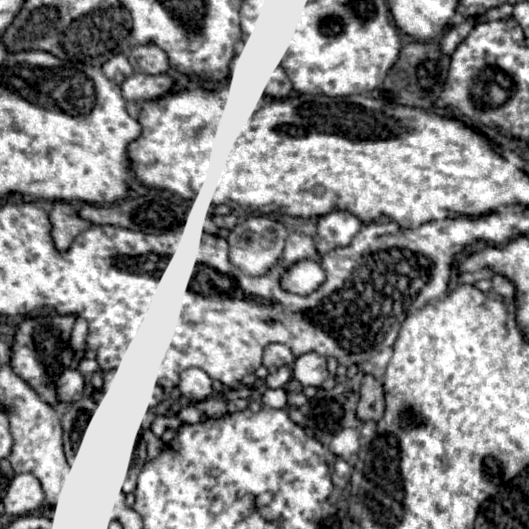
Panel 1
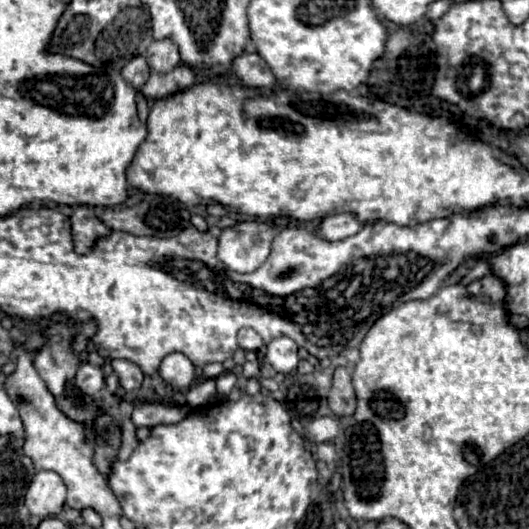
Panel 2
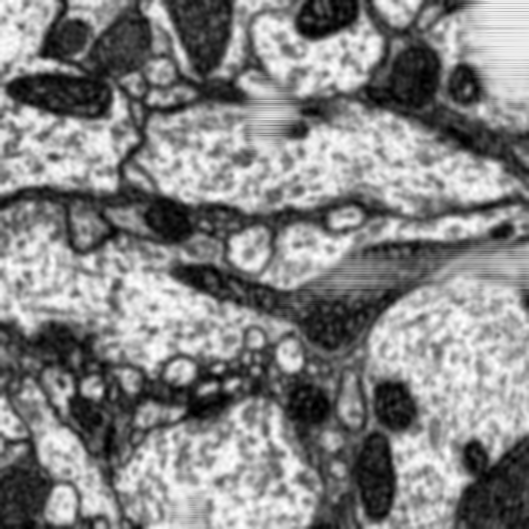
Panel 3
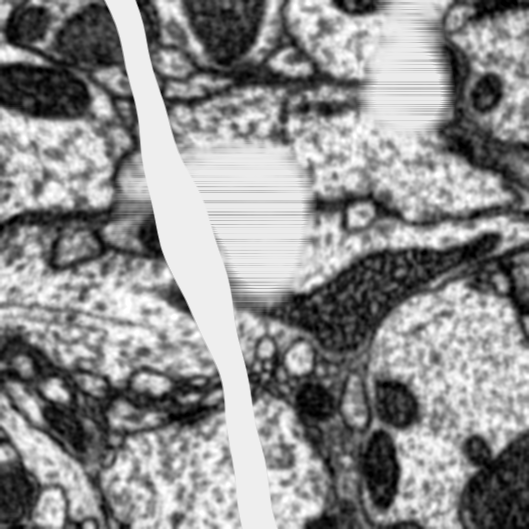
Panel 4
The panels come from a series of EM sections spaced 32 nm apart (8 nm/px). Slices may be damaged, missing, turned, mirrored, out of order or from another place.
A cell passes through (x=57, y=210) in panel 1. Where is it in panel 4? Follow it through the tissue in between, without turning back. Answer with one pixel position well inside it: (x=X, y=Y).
(x=77, y=244)

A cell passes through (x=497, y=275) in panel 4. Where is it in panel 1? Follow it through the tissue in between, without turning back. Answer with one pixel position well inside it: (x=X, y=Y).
(x=504, y=287)

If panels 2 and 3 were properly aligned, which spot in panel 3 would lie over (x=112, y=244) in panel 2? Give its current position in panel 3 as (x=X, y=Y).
(x=112, y=242)

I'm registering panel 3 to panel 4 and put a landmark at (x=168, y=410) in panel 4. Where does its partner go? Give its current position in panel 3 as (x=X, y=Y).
(x=191, y=402)

